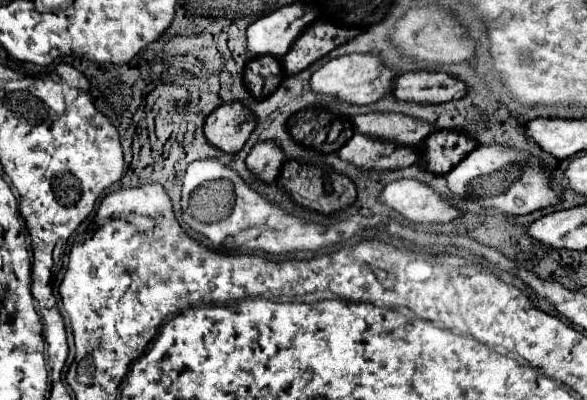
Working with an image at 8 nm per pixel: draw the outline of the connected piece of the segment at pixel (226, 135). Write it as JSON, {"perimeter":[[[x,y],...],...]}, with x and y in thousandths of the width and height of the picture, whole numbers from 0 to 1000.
{"perimeter":[[[383,258],[349,303],[349,343],[383,383],[404,383],[438,313],[438,293],[414,258]]]}

